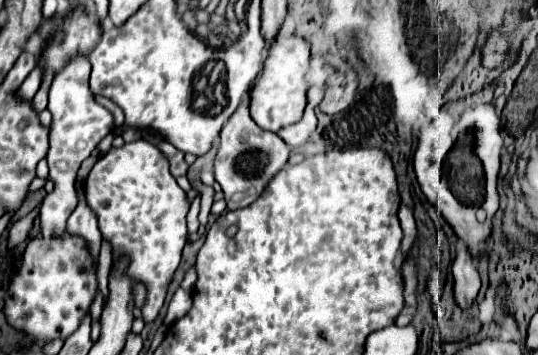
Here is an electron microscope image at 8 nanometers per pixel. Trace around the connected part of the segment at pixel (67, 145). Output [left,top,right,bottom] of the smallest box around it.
[40,55,114,239]

